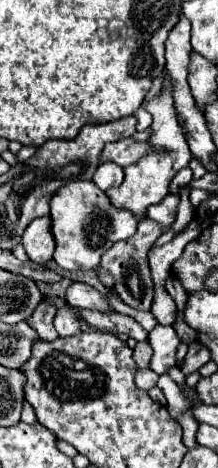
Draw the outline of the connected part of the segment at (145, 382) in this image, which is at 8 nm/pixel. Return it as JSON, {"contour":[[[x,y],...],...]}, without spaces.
{"contour":[[[143,370],[143,372],[137,372],[137,386],[143,388],[143,390],[151,390],[151,386],[157,386],[157,380],[159,376],[153,372],[153,370]]]}

